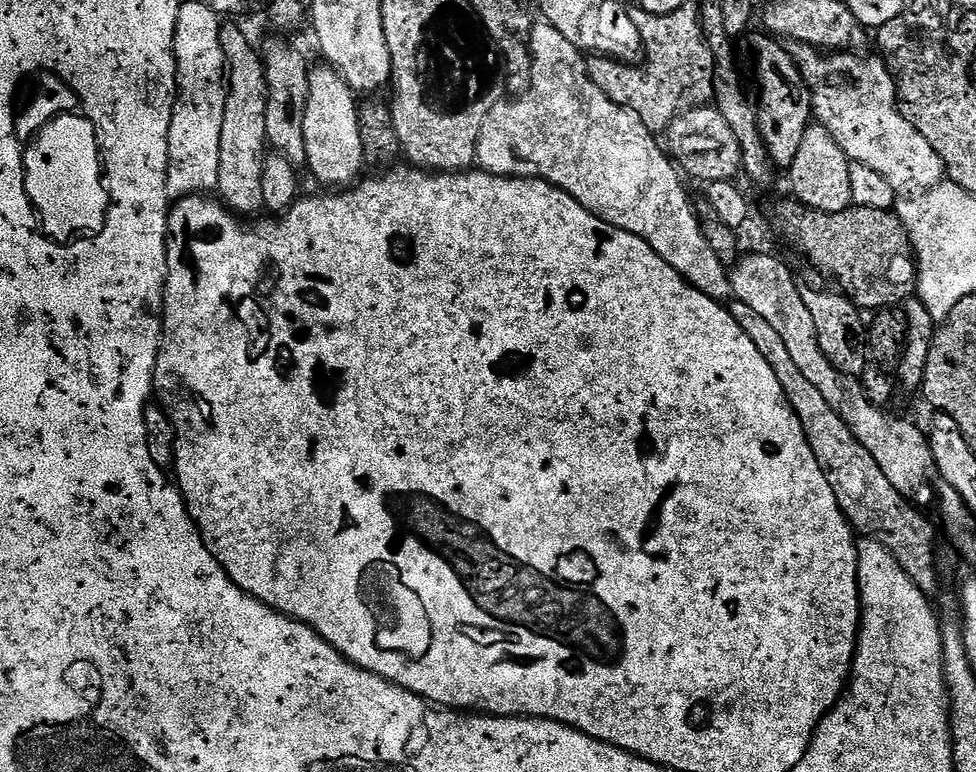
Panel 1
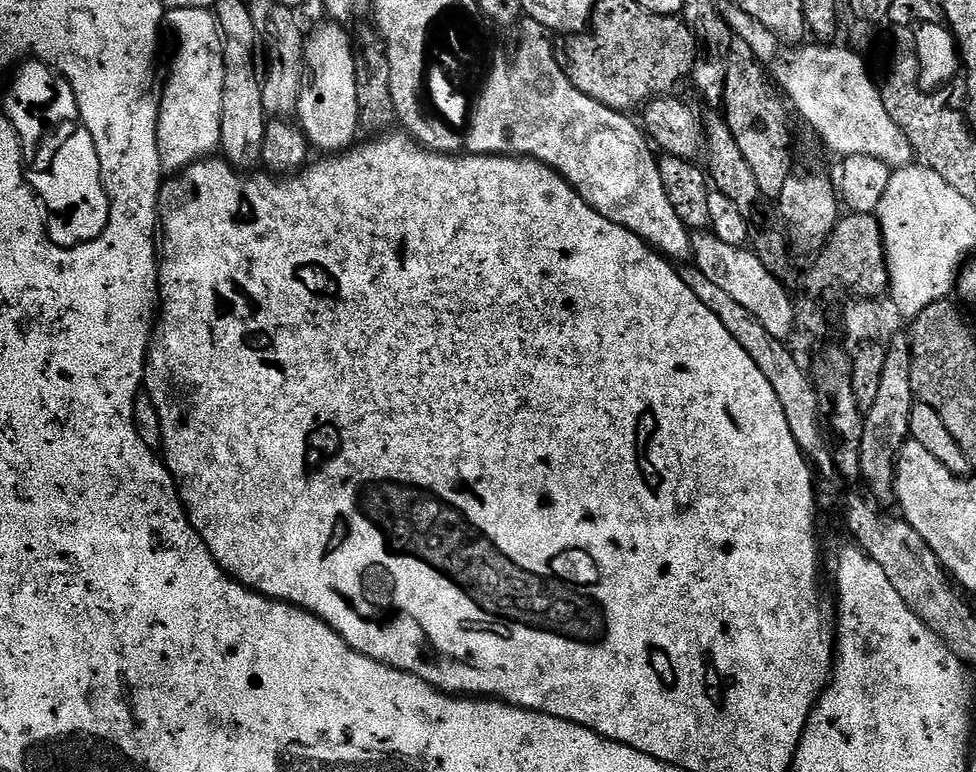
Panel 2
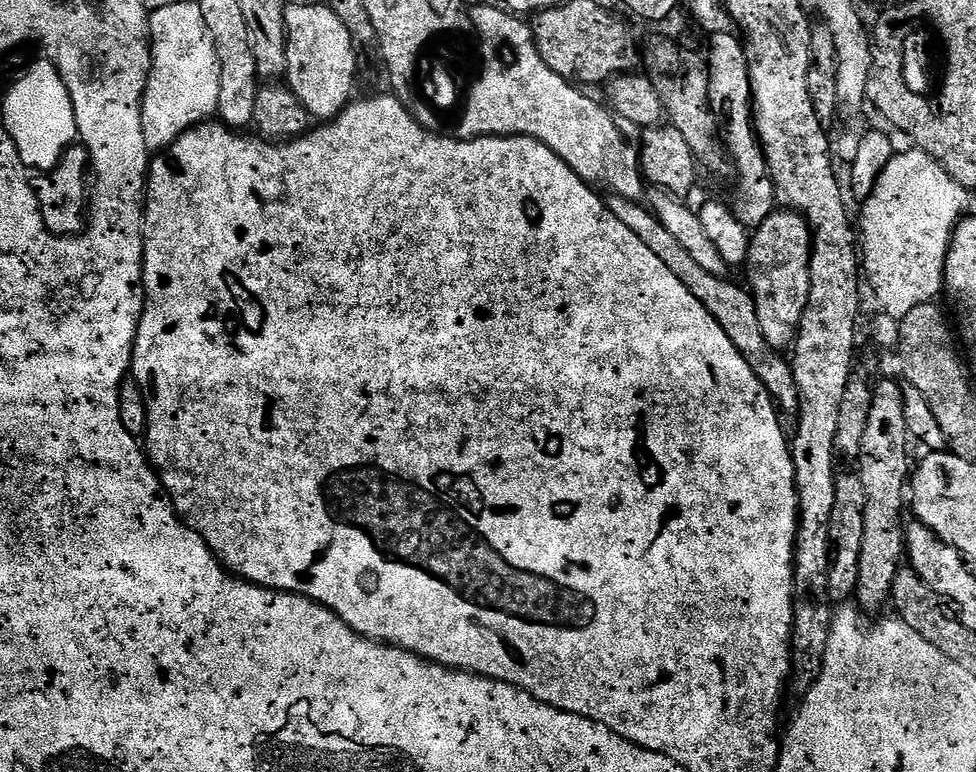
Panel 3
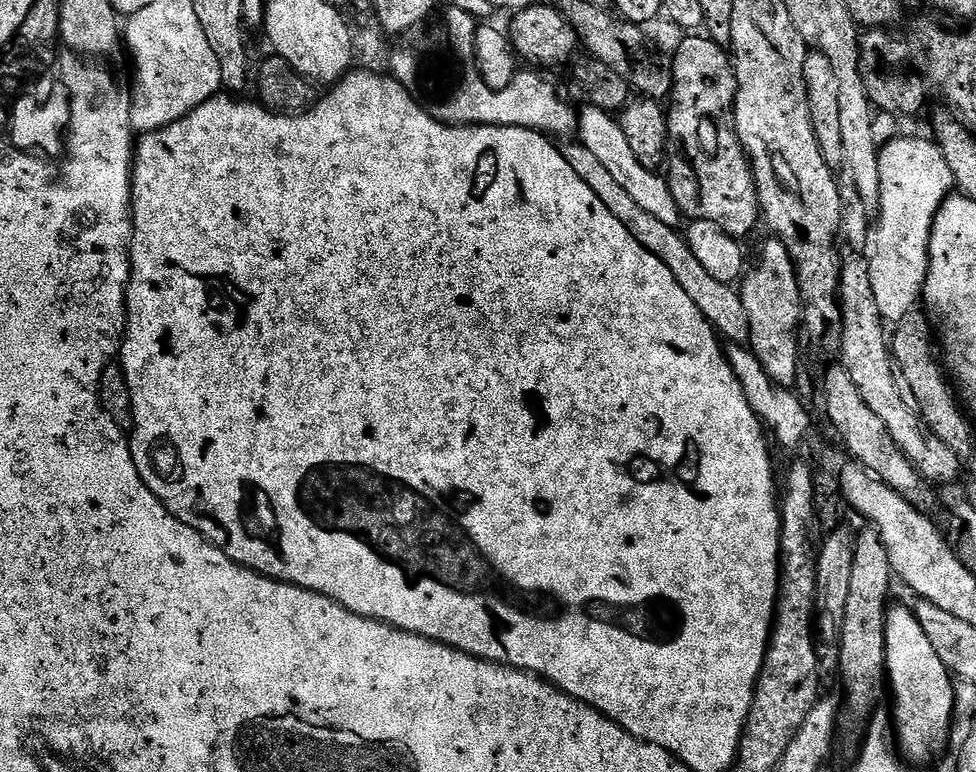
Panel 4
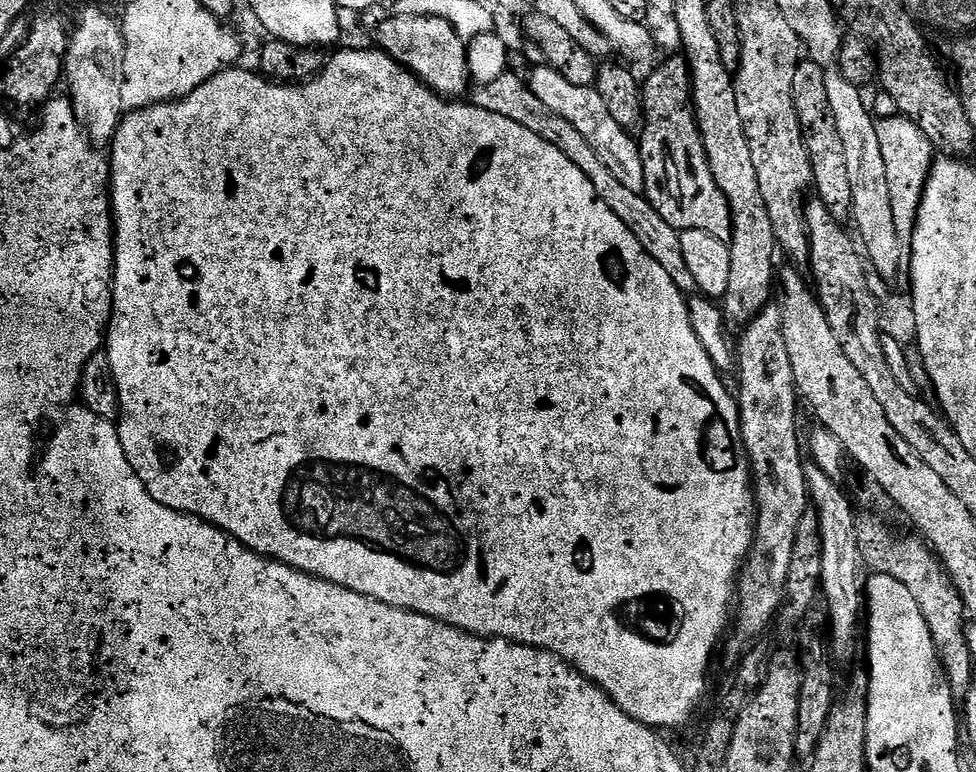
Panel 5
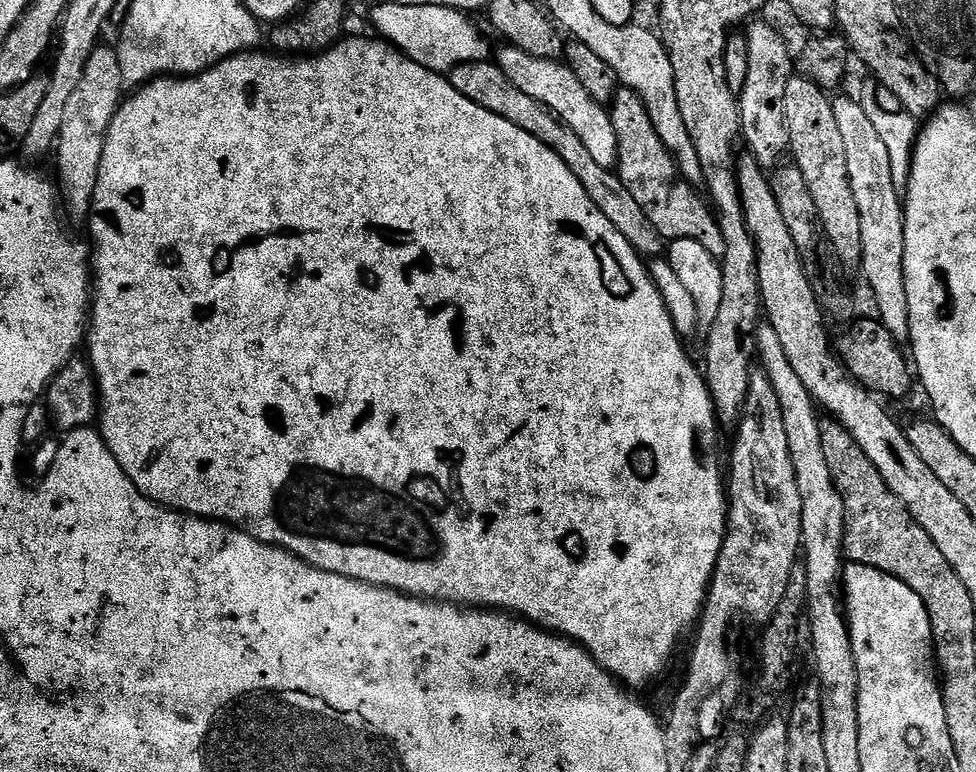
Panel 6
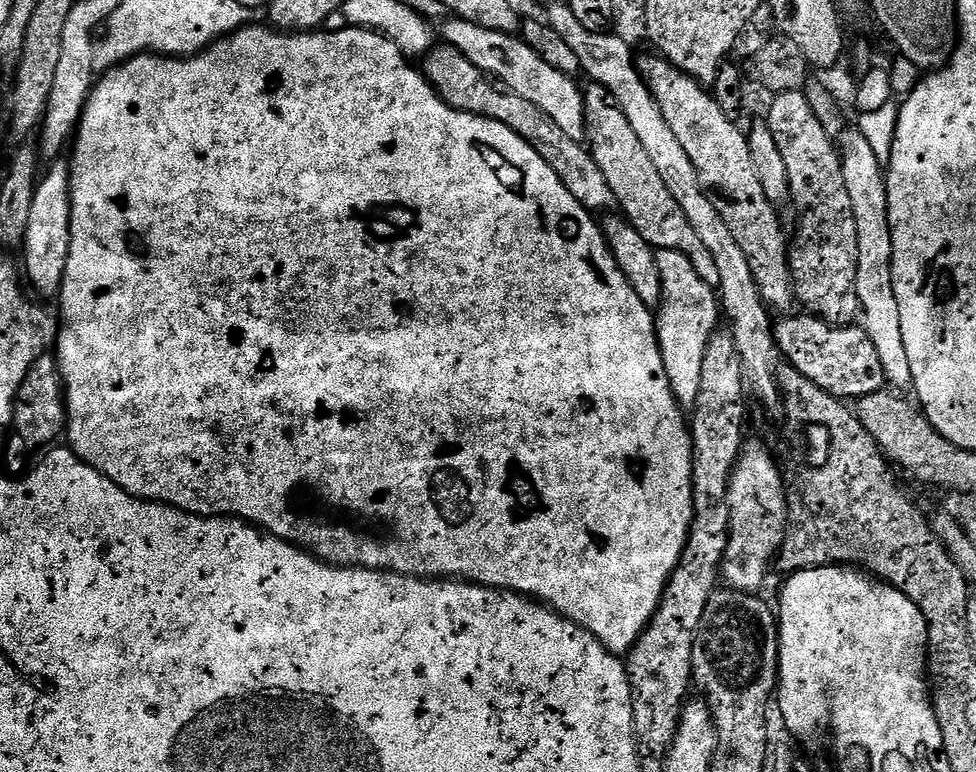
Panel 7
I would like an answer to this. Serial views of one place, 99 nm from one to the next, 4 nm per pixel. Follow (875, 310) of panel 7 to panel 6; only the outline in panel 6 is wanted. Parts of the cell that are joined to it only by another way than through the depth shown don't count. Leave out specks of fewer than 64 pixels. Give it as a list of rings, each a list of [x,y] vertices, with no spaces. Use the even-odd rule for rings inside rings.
[[[845,94],[838,95],[832,100],[832,109],[834,110],[834,118],[838,122],[838,130],[842,130],[842,146],[846,146],[846,170],[850,170],[850,190],[854,190],[854,202],[858,206],[858,218],[862,218],[862,265],[864,264],[864,280],[872,287],[872,296],[876,299],[876,308],[878,319],[881,324],[886,326],[886,330],[890,330],[890,334],[901,346],[909,343],[908,338],[908,303],[906,302],[906,278],[904,277],[904,205],[902,203],[901,193],[894,184],[893,175],[890,170],[890,153],[886,150],[885,143],[882,142],[881,135],[874,130],[874,125],[870,122],[869,115],[862,110],[859,100],[851,100]]]

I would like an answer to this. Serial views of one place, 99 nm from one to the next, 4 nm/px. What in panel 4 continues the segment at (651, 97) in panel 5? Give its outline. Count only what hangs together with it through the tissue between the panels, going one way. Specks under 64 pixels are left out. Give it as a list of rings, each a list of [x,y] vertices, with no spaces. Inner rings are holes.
[[[708,35],[685,36],[676,48],[676,60],[674,56],[671,61],[672,94],[666,108],[666,179],[670,194],[689,221],[714,222],[735,240],[743,241],[755,230],[756,223],[761,223],[762,213],[752,165],[739,143],[727,136],[730,124],[724,121],[736,103],[736,70],[731,55]]]

